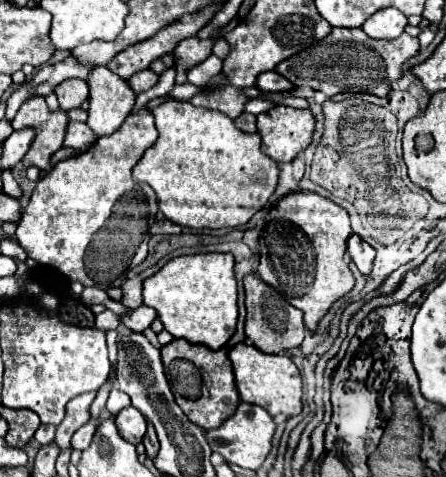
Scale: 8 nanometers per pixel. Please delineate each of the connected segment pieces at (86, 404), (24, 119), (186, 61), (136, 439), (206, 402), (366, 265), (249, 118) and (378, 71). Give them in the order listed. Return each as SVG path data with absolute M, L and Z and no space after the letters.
M81 393L79 397L73 397L67 403L67 415L61 421L61 425L57 427L57 435L55 435L55 443L59 445L59 449L67 449L71 445L71 437L73 433L91 419L91 403L95 399L97 393Z
M31 97L27 99L17 117L11 121L11 127L15 131L31 127L35 131L35 139L31 143L31 149L23 157L25 167L37 167L39 171L49 171L51 165L51 153L59 151L63 147L63 137L67 131L67 111L45 111L45 99L43 97Z
M185 39L183 43L177 45L177 49L173 51L175 65L177 67L177 81L175 83L185 83L187 81L187 71L198 63L204 61L211 55L211 47L213 47L215 39Z
M135 407L123 409L123 411L115 417L115 421L117 421L119 435L121 435L125 441L129 441L129 443L133 443L133 445L139 445L139 443L141 443L143 433L145 433L145 429L147 429L147 421L145 421L145 417L143 417Z
M175 339L169 345L161 347L161 357L175 403L183 409L183 413L191 423L209 431L217 429L223 421L227 421L235 413L241 401L235 387L233 367L229 357L225 355L225 349L211 351L205 345L193 345L189 341Z
M353 235L349 239L349 255L353 259L353 263L357 265L357 269L367 277L373 269L373 259L375 259L375 249L367 243L363 243L357 235Z
M243 113L241 117L237 117L235 119L235 125L241 129L241 131L245 131L245 133L255 133L257 131L257 117L255 115L251 115L251 113Z
M335 27L319 45L301 51L299 55L283 61L275 71L291 79L297 87L305 85L315 91L323 91L327 97L337 93L371 93L387 97L391 83L403 77L403 65L419 53L419 39L403 33L397 39L375 41L363 33L363 29Z

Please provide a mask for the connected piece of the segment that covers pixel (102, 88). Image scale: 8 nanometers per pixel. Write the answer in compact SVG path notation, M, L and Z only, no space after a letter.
M95 67L89 83L89 119L87 125L99 135L111 135L121 127L135 105L135 91L125 79L111 73L107 67Z

